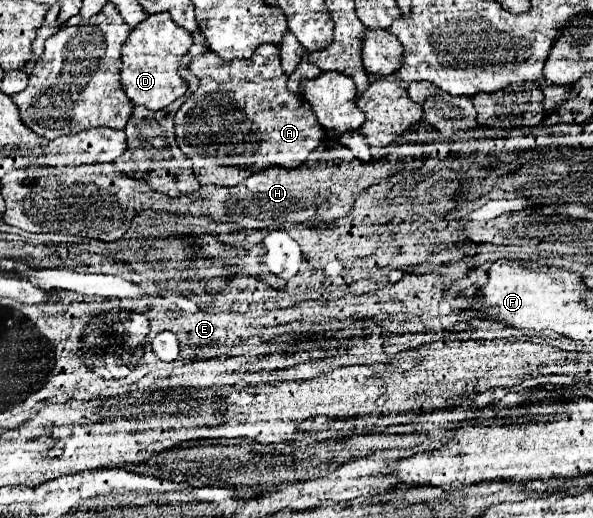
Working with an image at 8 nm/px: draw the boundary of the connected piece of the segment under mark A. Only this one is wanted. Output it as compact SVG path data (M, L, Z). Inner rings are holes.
M260 45L260 49L256 49L256 53L246 60L224 61L216 53L206 53L206 55L196 57L190 63L190 69L196 77L200 77L200 85L194 93L196 95L208 93L208 97L190 95L182 103L182 107L178 109L178 113L174 117L176 141L186 157L224 155L224 157L212 157L212 181L206 185L213 183L222 187L232 187L243 181L244 178L270 166L277 165L287 169L300 167L306 161L308 153L322 143L324 129L318 125L316 115L312 113L310 105L306 105L304 99L300 101L300 97L296 93L290 93L286 87L288 77L282 71L276 45ZM230 129L236 131L234 133L236 139L232 139L236 145L232 145L232 149L240 149L240 151L234 151L234 155L230 153L230 145L228 145L230 135L226 133ZM244 153L260 153L260 157L244 157Z

